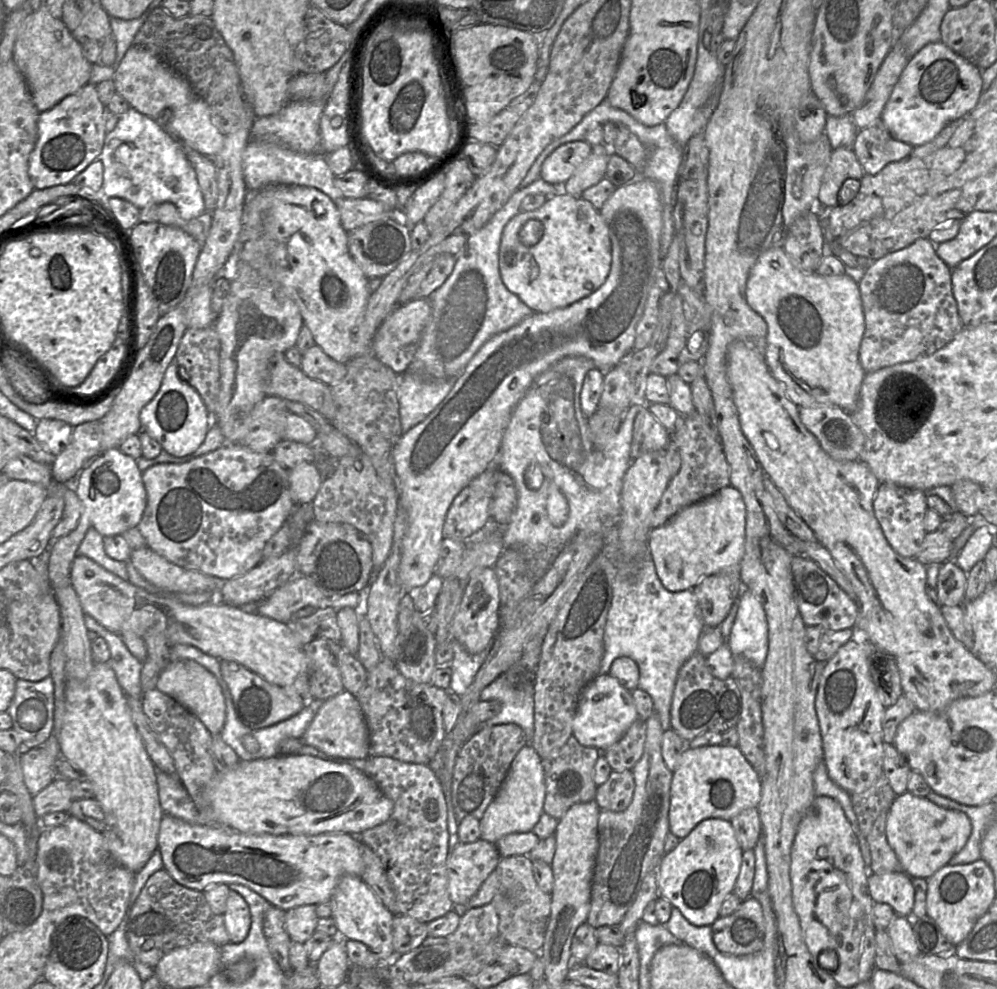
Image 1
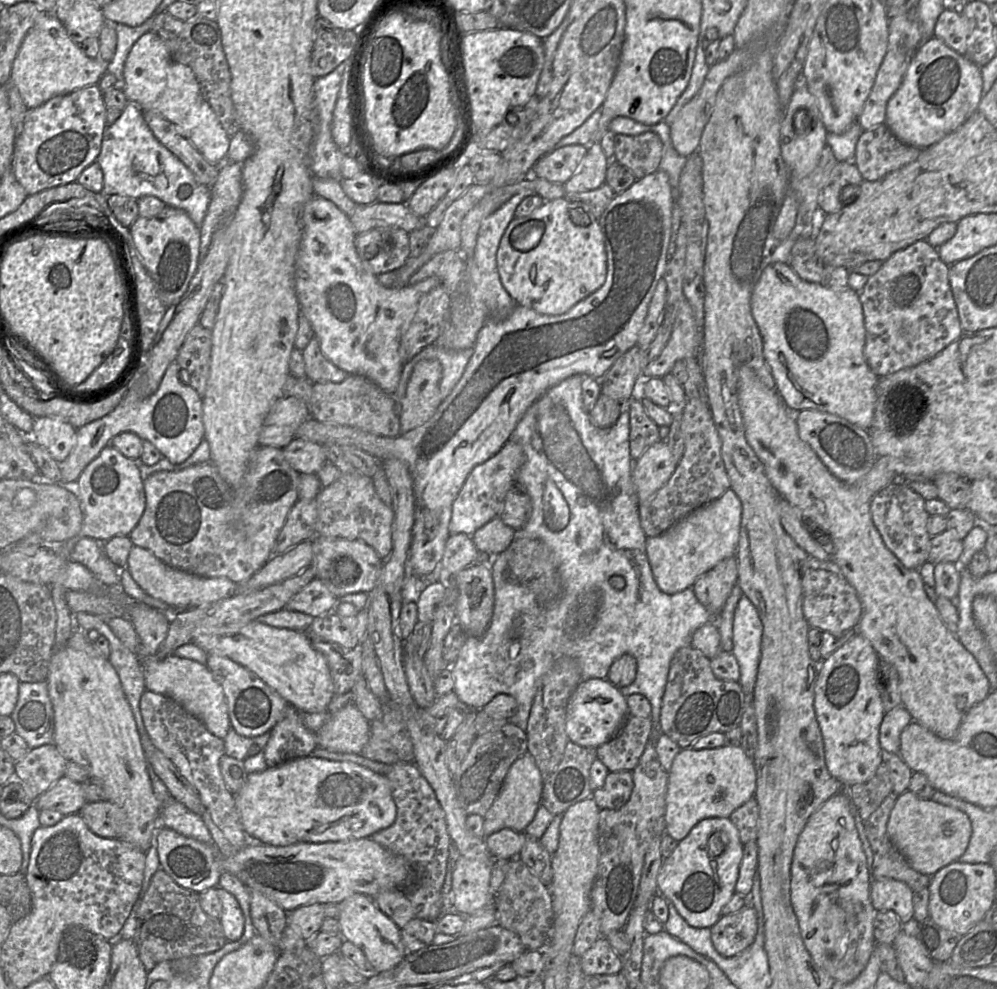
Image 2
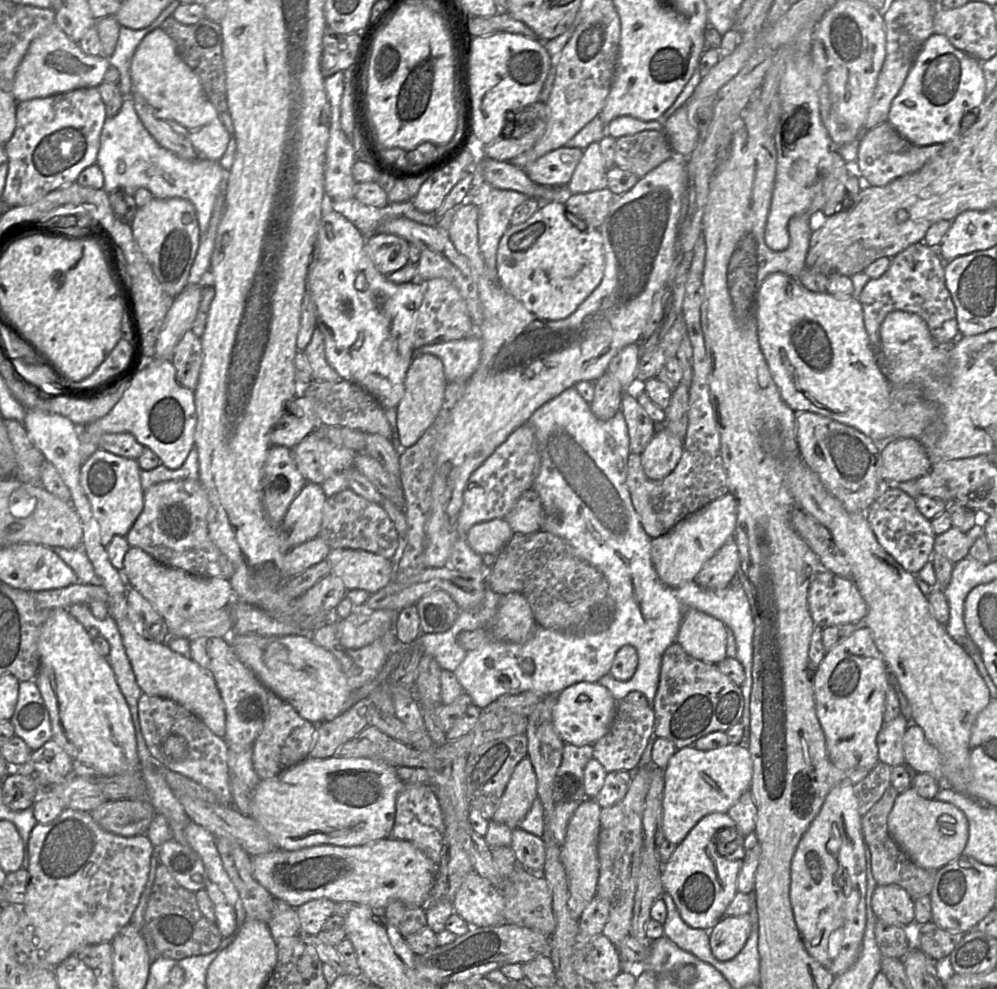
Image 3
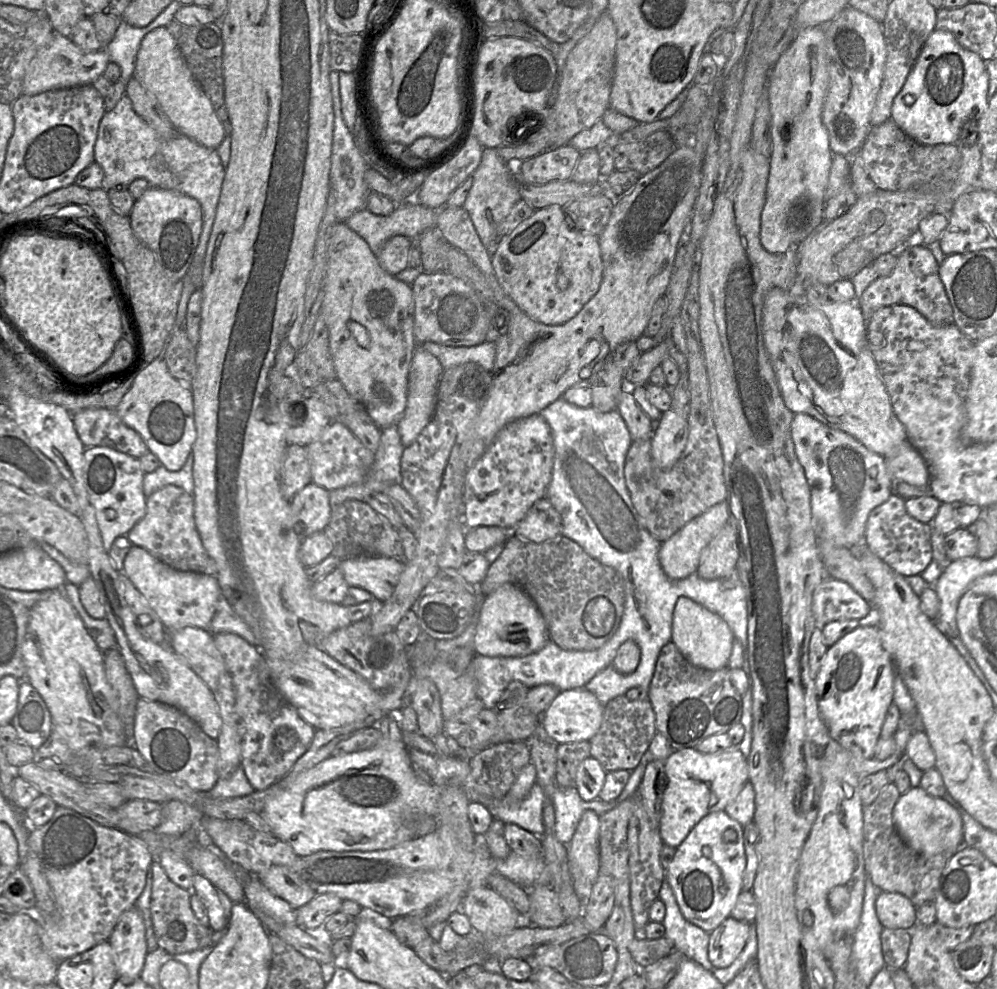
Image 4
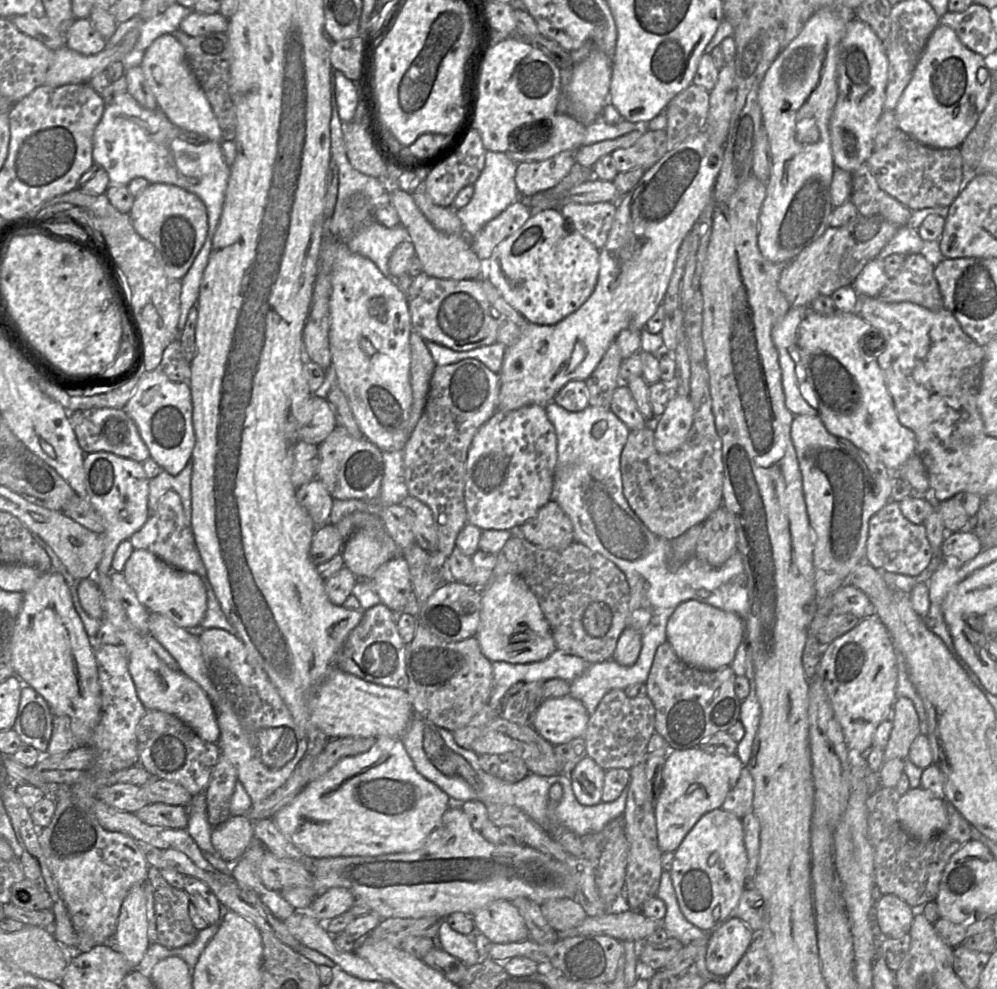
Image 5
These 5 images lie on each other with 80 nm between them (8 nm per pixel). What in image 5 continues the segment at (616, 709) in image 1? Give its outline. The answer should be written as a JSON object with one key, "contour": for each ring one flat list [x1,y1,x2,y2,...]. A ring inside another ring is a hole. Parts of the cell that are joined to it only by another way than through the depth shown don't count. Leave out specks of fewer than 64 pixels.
{"contour":[[567,695,544,699,533,715,531,726,554,746,584,737,588,714,583,703]]}

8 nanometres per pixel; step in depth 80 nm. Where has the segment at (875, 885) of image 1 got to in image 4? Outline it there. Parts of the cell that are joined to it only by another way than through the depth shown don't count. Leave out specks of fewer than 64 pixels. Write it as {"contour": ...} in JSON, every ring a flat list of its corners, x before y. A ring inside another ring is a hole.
{"contour":[[879,892,875,910,883,928,911,929,917,924,917,907,904,895,894,892]]}

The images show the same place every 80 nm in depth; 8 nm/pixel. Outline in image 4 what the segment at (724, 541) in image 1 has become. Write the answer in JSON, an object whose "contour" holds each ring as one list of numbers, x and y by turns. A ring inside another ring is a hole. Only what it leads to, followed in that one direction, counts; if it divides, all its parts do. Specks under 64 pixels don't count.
{"contour":[[722,501,692,519,672,537,662,542,658,557,666,576,672,580,680,580,696,573,702,551,730,519,728,503]]}

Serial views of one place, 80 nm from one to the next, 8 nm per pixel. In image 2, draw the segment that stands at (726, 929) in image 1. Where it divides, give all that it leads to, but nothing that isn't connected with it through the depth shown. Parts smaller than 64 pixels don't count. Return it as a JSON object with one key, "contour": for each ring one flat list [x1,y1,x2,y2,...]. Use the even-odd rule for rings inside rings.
{"contour":[[748,904,735,913,722,915,710,931,716,951,725,957,734,956,746,949,755,938,756,911]]}

